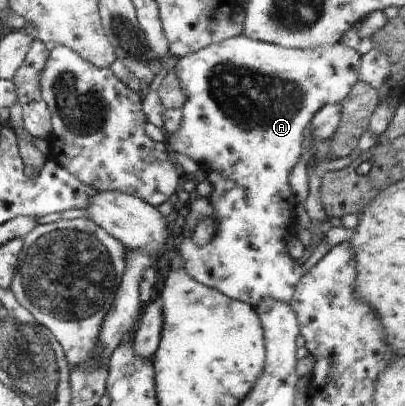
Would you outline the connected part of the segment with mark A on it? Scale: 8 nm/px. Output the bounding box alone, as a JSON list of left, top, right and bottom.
[166,36,361,305]

